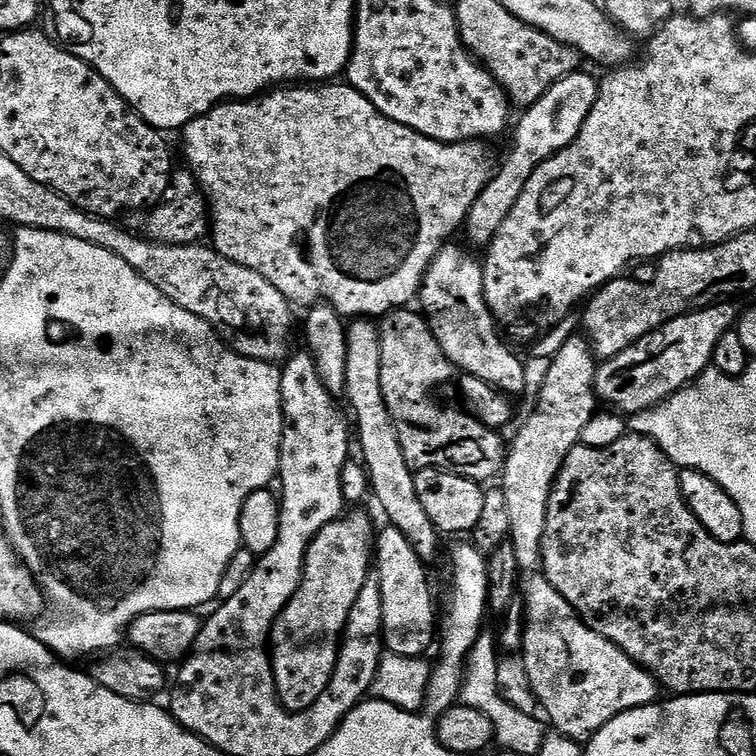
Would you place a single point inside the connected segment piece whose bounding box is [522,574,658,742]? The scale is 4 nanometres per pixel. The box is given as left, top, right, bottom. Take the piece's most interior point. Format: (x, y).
(582, 680)

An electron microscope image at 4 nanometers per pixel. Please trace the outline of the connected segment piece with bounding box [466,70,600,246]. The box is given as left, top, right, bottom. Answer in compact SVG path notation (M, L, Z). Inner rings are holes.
M577 70L562 78L554 86L550 86L550 90L546 90L546 94L538 98L538 102L523 109L521 116L524 117L516 124L516 133L512 136L512 149L509 150L504 165L501 168L499 165L493 171L490 182L482 190L482 194L478 194L474 206L468 211L466 230L468 228L469 245L491 244L502 222L506 222L506 214L510 214L510 210L514 210L514 206L519 204L530 174L539 164L546 162L551 156L570 146L574 138L578 138L582 122L586 122L590 110L594 110L594 102L600 89L597 77L594 78L584 71Z

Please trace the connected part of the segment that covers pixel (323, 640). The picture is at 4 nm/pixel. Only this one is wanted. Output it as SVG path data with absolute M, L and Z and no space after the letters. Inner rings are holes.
M352 510L340 517L339 520L330 522L326 526L322 526L322 530L310 542L308 553L304 559L304 573L300 579L298 590L290 602L280 612L280 617L277 618L276 623L272 625L272 634L270 637L270 659L272 662L272 677L276 683L276 695L279 696L281 704L290 712L301 712L310 706L314 706L314 702L318 702L318 698L322 698L322 694L326 690L326 686L330 686L330 678L336 669L336 660L340 657L340 645L344 629L348 626L348 619L350 618L350 610L354 610L354 602L358 602L358 594L362 594L362 586L368 580L370 569L374 564L374 528L372 532L372 520L362 510Z

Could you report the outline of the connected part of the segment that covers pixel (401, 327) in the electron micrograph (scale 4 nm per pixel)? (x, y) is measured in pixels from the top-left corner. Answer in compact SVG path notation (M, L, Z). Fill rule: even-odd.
M411 307L393 308L379 321L380 345L382 346L382 394L398 430L398 442L402 442L402 455L413 470L421 468L441 468L477 482L485 482L504 467L506 455L505 441L500 441L501 433L488 428L481 420L474 420L463 411L443 408L432 395L439 390L440 384L448 384L454 375L450 358L442 350L438 338L430 330L427 319L419 311L411 312Z

